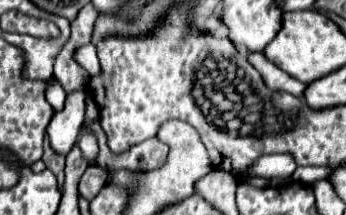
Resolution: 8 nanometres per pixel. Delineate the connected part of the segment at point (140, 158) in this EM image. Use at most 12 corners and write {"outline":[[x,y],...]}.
{"outline":[[100,125],[95,162],[107,170],[155,170],[167,158],[167,144],[151,138],[113,154]]}

